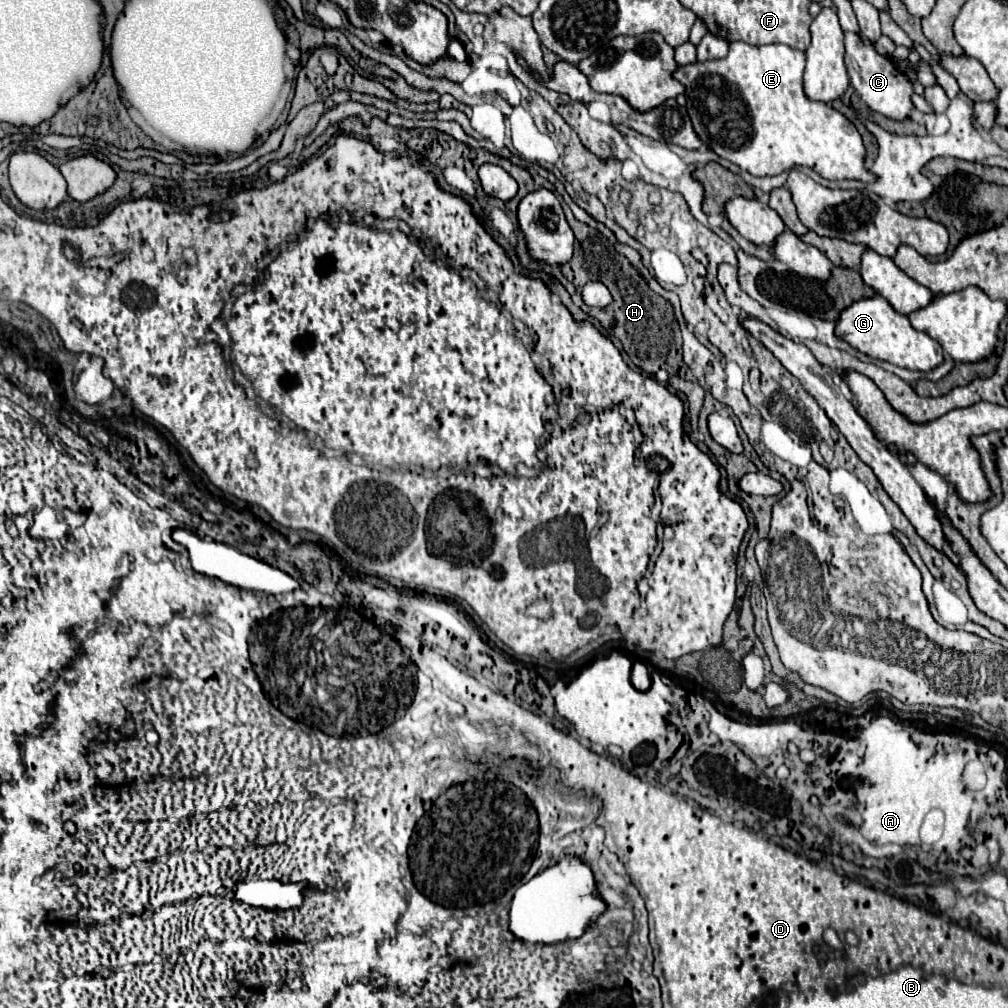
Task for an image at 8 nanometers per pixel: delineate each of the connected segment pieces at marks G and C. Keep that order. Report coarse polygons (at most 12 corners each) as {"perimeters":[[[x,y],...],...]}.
{"perimeters":[[[883,296],[853,302],[835,334],[907,370],[943,364],[943,348]],[[847,32],[851,86],[875,112],[907,120],[913,86]]]}

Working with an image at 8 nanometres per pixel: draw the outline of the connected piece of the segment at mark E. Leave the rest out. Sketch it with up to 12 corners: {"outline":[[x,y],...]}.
{"outline":[[731,42],[679,66],[697,136],[753,176],[875,182],[805,54]]}

